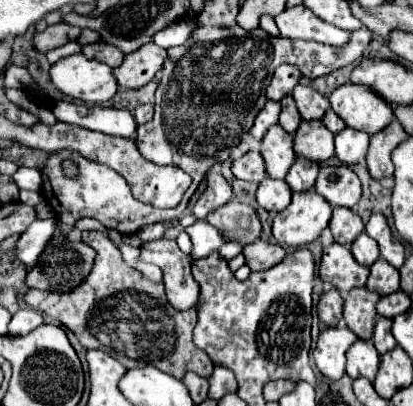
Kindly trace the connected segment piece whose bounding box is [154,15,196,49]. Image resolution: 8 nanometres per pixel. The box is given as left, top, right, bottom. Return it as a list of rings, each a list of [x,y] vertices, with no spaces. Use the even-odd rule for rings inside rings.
[[[196,15],[184,17],[176,23],[172,23],[170,27],[162,29],[160,33],[154,35],[154,43],[168,49],[168,47],[176,47],[182,45],[186,41],[186,37],[190,37],[196,31]]]

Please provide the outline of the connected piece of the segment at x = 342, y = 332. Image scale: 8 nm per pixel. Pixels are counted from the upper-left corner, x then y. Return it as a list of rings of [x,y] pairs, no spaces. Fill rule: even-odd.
[[[332,327],[324,329],[318,337],[316,349],[314,349],[314,363],[318,371],[336,381],[344,375],[346,365],[346,351],[358,337],[348,327]]]

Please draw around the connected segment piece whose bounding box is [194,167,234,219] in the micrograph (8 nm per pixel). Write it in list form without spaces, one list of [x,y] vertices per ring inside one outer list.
[[[216,167],[212,169],[212,175],[210,173],[206,175],[206,179],[208,179],[208,187],[194,205],[194,215],[198,219],[204,219],[208,213],[216,211],[218,207],[222,207],[234,199],[230,183],[222,177],[222,173]]]

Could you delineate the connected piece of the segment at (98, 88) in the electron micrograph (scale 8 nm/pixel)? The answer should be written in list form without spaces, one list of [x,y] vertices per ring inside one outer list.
[[[82,53],[64,57],[50,67],[54,87],[86,105],[98,105],[114,97],[118,85],[112,69],[100,61],[86,59]]]

